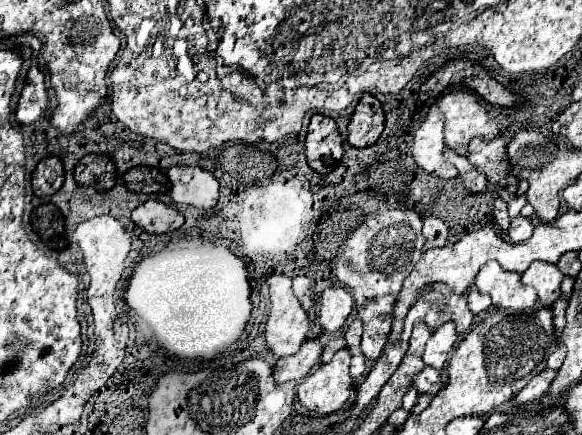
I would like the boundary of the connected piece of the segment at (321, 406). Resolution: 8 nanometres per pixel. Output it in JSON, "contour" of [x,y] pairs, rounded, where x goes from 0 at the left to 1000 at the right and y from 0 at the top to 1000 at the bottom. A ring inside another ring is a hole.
{"contour":[[[598,802],[577,807],[567,834],[553,834],[536,862],[529,862],[515,880],[515,926],[550,954],[567,954],[581,945],[601,913],[605,894],[605,867],[598,857],[598,844]]]}

